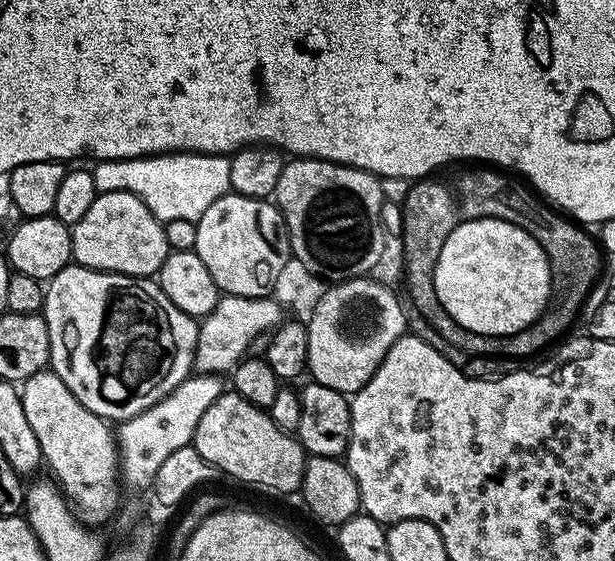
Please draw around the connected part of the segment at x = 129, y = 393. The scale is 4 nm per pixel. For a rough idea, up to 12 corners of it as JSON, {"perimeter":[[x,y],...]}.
{"perimeter":[[150,278],[45,283],[49,369],[121,424],[194,370],[199,323]]}

